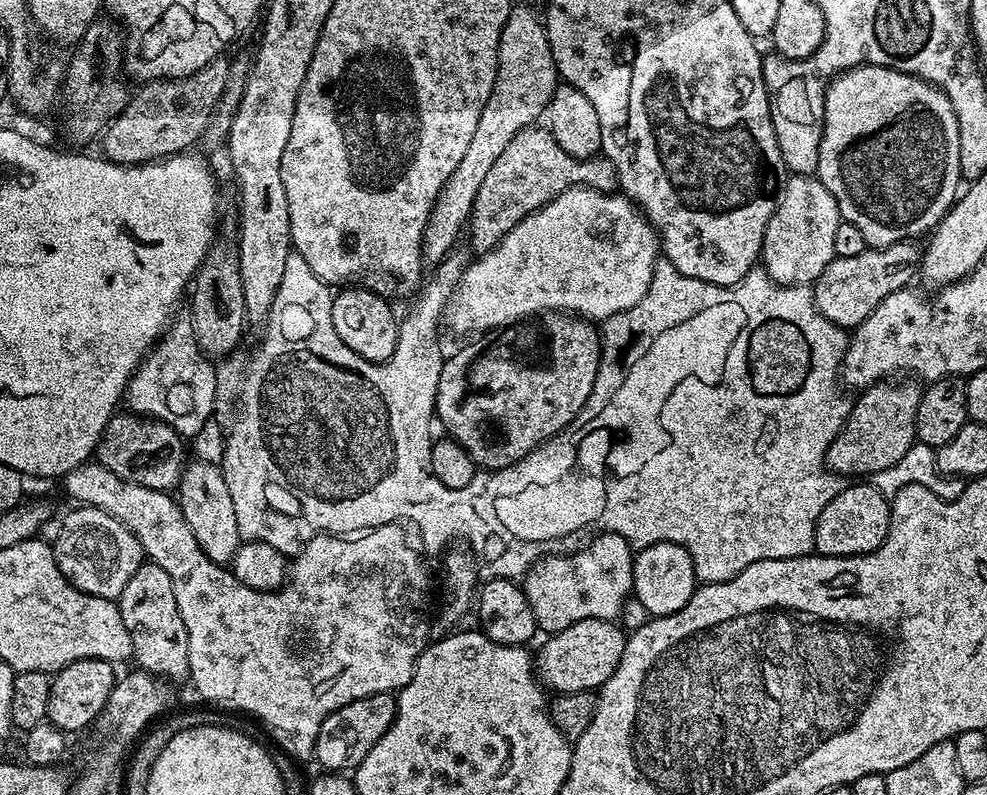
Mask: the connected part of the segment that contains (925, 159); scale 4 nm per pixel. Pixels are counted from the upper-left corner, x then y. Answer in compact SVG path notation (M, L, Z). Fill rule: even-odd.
M861 64L859 68L852 68L842 72L829 83L824 94L824 133L820 143L820 154L815 175L824 183L826 190L834 194L838 202L841 221L845 224L858 226L862 230L862 238L866 238L869 248L885 248L891 244L903 244L911 241L912 236L923 237L931 233L939 224L940 219L948 213L948 209L956 203L958 193L962 188L960 175L960 131L958 118L950 106L948 96L941 92L935 84L920 80L917 76L909 76L906 72L899 72L893 68L883 68L873 64Z

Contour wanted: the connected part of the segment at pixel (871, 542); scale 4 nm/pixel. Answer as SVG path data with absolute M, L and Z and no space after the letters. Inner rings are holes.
M875 483L841 487L818 518L815 551L821 556L866 556L880 549L882 542L888 537L888 527L891 524L889 497L882 495Z

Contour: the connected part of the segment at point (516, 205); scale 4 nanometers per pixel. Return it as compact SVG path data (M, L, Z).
M544 126L523 128L510 146L498 154L498 162L490 166L478 194L474 198L472 215L466 221L466 236L472 239L477 253L489 252L513 226L522 222L531 212L537 212L553 198L562 195L567 188L583 186L596 192L615 193L618 188L616 167L606 158L575 160Z

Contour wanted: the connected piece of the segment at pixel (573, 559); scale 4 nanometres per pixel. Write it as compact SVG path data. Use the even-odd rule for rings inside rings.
M604 530L585 548L572 552L569 556L548 556L537 559L522 577L522 587L530 602L530 610L534 610L537 629L541 633L551 634L566 630L574 622L582 622L586 618L615 621L620 615L622 606L632 591L632 561L634 549L624 536L614 531Z

